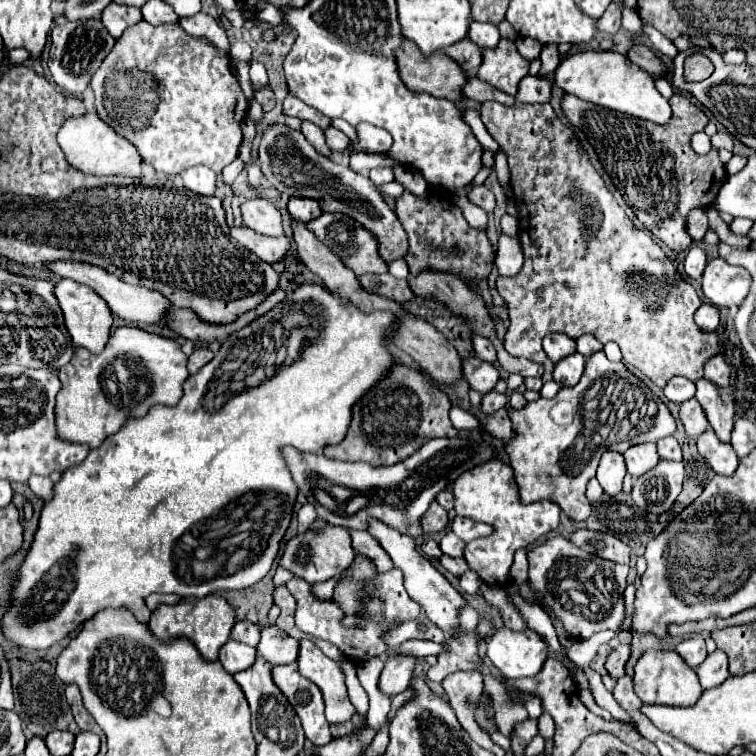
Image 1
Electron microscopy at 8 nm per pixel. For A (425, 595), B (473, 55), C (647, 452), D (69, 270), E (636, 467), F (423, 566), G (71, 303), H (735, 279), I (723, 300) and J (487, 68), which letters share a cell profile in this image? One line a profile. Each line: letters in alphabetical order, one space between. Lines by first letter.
A F
B
C E
D
G
H I
J

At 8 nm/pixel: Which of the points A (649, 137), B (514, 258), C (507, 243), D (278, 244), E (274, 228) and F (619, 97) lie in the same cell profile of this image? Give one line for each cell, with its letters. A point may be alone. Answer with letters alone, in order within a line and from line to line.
A
B C
D
E
F

